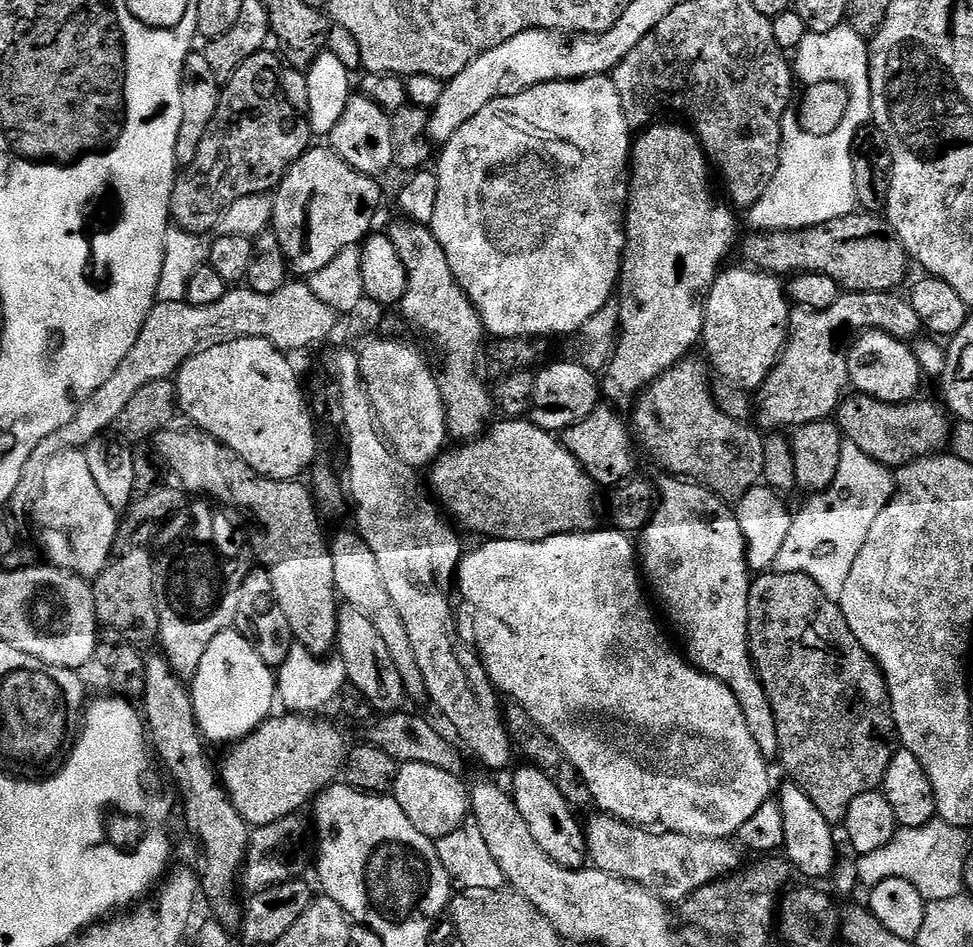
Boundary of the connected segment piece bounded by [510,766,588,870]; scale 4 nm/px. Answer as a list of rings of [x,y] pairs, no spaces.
[[[535,766],[520,768],[512,776],[511,791],[518,806],[518,814],[522,814],[526,826],[530,826],[530,834],[542,850],[546,850],[548,857],[558,866],[563,868],[575,868],[577,870],[585,867],[588,860],[588,843],[584,840],[585,829],[576,821],[577,813],[572,805],[562,798],[562,790],[542,774],[542,770]]]

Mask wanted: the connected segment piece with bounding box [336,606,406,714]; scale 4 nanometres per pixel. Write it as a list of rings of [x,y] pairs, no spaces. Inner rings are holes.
[[[350,606],[340,608],[336,643],[338,645],[338,656],[346,666],[347,683],[358,686],[358,689],[362,690],[362,694],[365,695],[377,713],[398,712],[405,707],[406,693],[402,674],[398,674],[398,666],[394,666],[394,658],[390,658],[390,650],[387,648],[385,640],[378,635],[378,629],[359,610],[354,610]]]

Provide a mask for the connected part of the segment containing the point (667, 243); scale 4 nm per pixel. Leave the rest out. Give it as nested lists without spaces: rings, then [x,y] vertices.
[[[653,123],[639,133],[640,140],[638,136],[638,139],[630,149],[630,168],[632,173],[628,186],[628,211],[624,221],[624,259],[620,261],[620,279],[618,281],[618,299],[620,301],[620,309],[622,310],[620,335],[616,342],[616,353],[612,355],[612,360],[602,376],[603,399],[616,406],[628,403],[628,405],[631,405],[639,397],[640,393],[655,382],[663,372],[670,370],[677,362],[685,359],[691,353],[688,351],[695,344],[697,347],[701,343],[704,334],[704,304],[708,301],[708,295],[714,286],[716,277],[722,271],[720,263],[727,258],[728,251],[731,250],[732,243],[736,240],[735,214],[737,215],[737,213],[723,199],[720,201],[712,193],[712,184],[708,181],[708,172],[710,173],[708,158],[704,155],[704,149],[700,147],[697,133],[689,130],[687,127],[685,128],[679,128],[676,124]]]

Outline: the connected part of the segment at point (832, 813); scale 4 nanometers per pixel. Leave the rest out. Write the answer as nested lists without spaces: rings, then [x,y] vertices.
[[[769,570],[753,579],[748,595],[748,648],[752,651],[752,664],[766,690],[766,698],[770,698],[770,706],[774,710],[774,722],[778,726],[778,760],[784,763],[790,780],[805,792],[814,805],[818,806],[819,813],[826,818],[828,823],[833,826],[843,825],[846,814],[850,810],[850,802],[854,802],[858,794],[877,791],[883,785],[884,775],[890,766],[894,745],[898,740],[892,713],[892,699],[888,693],[888,683],[884,680],[884,673],[876,665],[874,657],[862,646],[862,642],[854,638],[839,603],[824,593],[822,586],[818,586],[814,578],[801,572]]]

